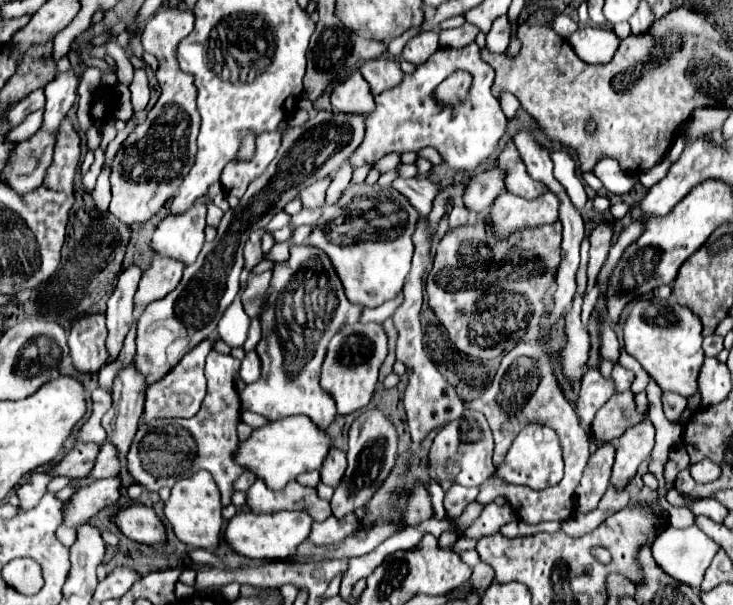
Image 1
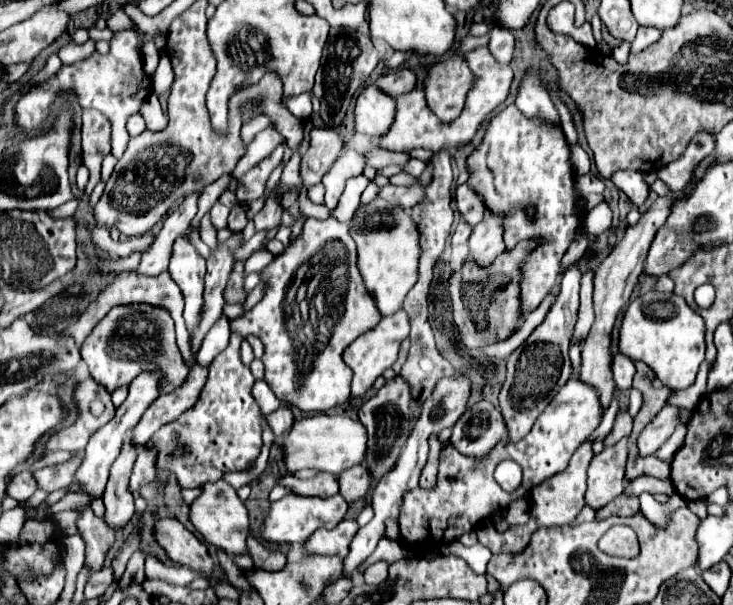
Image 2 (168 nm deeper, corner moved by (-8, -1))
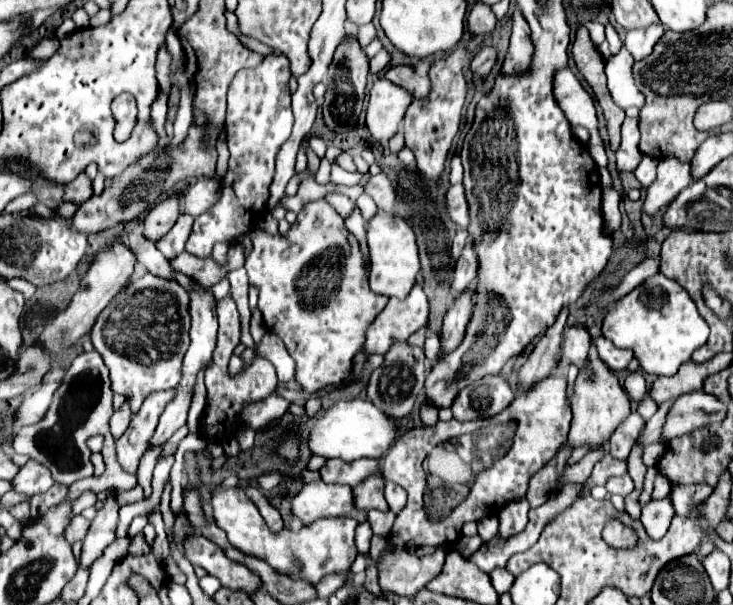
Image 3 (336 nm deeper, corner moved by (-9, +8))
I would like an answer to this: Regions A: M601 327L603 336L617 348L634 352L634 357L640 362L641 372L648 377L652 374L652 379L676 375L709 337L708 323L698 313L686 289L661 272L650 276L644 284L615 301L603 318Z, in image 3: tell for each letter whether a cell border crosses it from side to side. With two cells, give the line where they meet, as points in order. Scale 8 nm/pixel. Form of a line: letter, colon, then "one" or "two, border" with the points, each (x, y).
A: one

